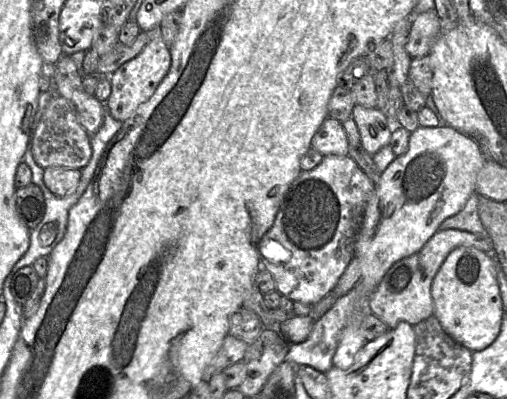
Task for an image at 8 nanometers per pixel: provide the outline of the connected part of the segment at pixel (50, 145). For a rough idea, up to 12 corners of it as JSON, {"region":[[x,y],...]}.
{"region":[[69,100],[49,102],[31,151],[44,169],[82,169],[91,139]]}

